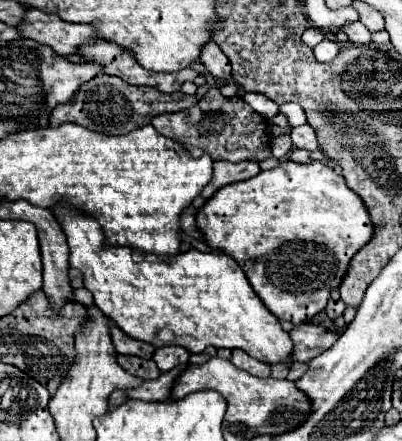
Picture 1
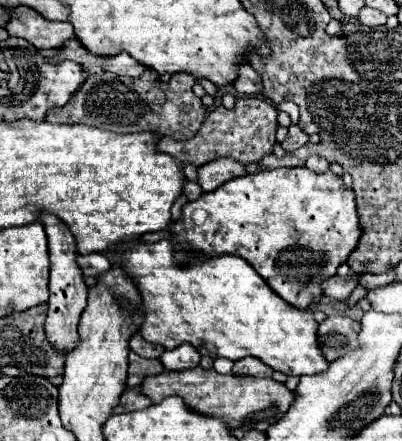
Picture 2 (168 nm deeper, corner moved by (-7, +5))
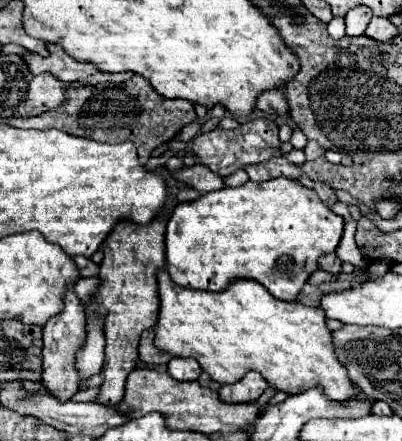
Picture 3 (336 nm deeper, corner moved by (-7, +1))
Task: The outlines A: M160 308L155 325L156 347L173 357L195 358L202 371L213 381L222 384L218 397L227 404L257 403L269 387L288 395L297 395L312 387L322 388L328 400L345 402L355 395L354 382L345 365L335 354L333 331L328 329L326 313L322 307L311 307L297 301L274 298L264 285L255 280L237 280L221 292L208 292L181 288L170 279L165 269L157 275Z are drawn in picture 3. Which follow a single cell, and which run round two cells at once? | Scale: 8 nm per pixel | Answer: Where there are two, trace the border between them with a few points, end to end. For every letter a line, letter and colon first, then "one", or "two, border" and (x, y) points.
A: two, border (222, 385), (235, 382), (250, 370), (254, 370), (259, 373), (268, 387)

